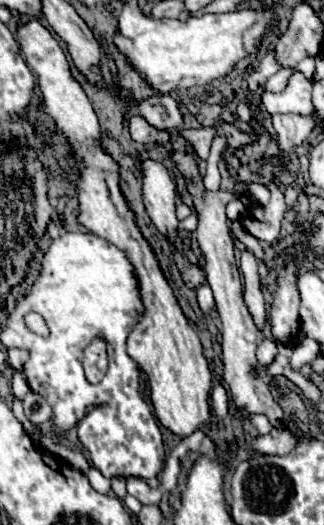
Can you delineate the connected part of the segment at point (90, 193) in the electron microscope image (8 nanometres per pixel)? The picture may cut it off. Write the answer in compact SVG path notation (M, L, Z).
M36 20L24 22L18 26L18 42L22 44L22 52L26 54L26 62L38 74L38 86L44 98L44 110L56 120L58 132L68 138L68 144L76 150L76 154L84 162L84 170L78 182L78 200L80 200L80 216L78 220L90 228L96 236L112 242L120 250L128 254L132 264L136 266L140 294L146 306L144 318L136 324L136 328L128 336L128 354L138 362L138 366L150 378L152 390L152 406L162 426L166 426L178 438L188 438L194 430L210 432L212 428L212 408L210 408L210 390L212 376L208 362L202 354L202 344L198 334L190 328L184 318L172 288L168 286L152 248L142 238L136 228L134 214L130 212L126 198L118 188L118 166L116 162L98 148L100 124L92 110L90 100L86 98L82 86L72 78L68 60L58 46L58 42L50 36L50 32Z

